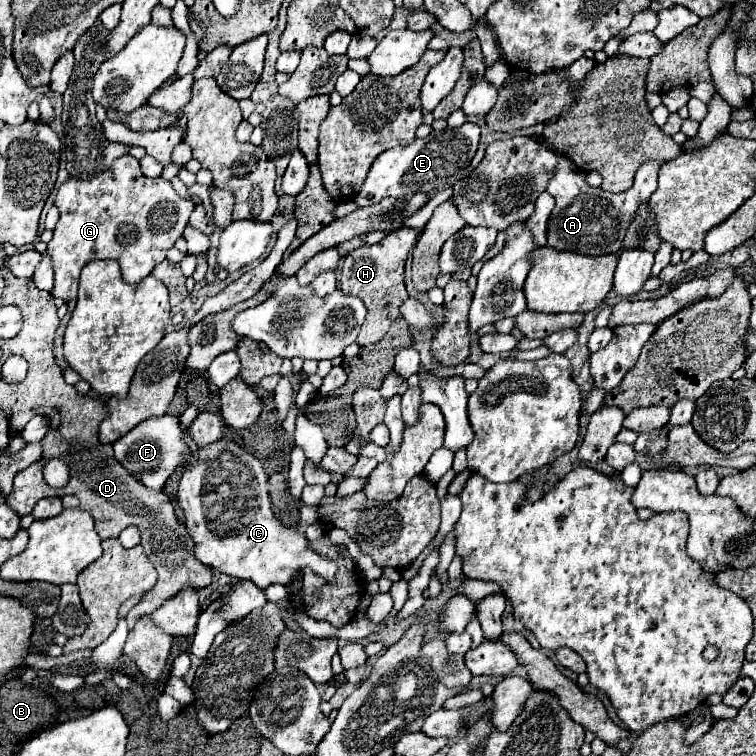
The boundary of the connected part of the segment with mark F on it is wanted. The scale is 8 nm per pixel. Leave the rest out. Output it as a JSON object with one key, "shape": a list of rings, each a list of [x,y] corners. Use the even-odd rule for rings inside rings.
{"shape":[[[172,414],[148,418],[134,426],[124,438],[120,438],[114,444],[114,456],[116,460],[134,476],[140,484],[148,486],[150,490],[162,490],[166,480],[188,462],[190,448],[184,436],[184,430],[180,426],[180,418]]]}

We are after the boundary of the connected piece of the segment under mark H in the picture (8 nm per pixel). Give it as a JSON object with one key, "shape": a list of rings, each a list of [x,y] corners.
{"shape":[[[398,228],[388,234],[384,240],[372,246],[360,246],[344,258],[342,276],[340,276],[340,290],[350,296],[358,296],[364,300],[368,314],[362,324],[362,330],[356,338],[360,346],[370,346],[384,338],[390,324],[400,316],[400,306],[408,300],[406,284],[404,284],[404,266],[406,258],[420,236],[420,228]]]}

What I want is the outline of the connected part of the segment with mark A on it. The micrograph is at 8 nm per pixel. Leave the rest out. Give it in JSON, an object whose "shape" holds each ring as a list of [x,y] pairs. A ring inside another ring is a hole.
{"shape":[[[534,136],[534,140],[542,142],[546,148],[556,152],[560,156],[558,166],[554,168],[554,174],[548,182],[546,192],[554,196],[556,204],[548,220],[548,230],[546,230],[546,246],[554,250],[566,250],[566,252],[578,252],[578,254],[616,254],[622,250],[622,238],[626,234],[626,228],[630,226],[632,214],[636,212],[638,204],[646,202],[652,196],[652,190],[656,190],[656,178],[664,162],[644,162],[634,178],[634,186],[626,192],[612,194],[612,192],[602,192],[602,188],[592,188],[586,184],[584,172],[576,168],[576,164],[560,150],[550,146],[550,142],[544,136]]]}

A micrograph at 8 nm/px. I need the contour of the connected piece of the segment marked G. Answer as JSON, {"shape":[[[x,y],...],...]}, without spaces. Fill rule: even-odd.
{"shape":[[[134,156],[118,158],[110,170],[98,174],[94,180],[66,180],[60,186],[54,204],[60,210],[60,220],[54,228],[54,238],[48,242],[46,250],[54,268],[54,288],[50,290],[50,294],[66,302],[76,298],[80,270],[92,260],[116,260],[122,270],[122,280],[128,284],[136,284],[146,278],[182,236],[182,230],[188,224],[188,216],[194,210],[194,202],[190,198],[178,196],[170,182],[162,178],[146,178]]]}

